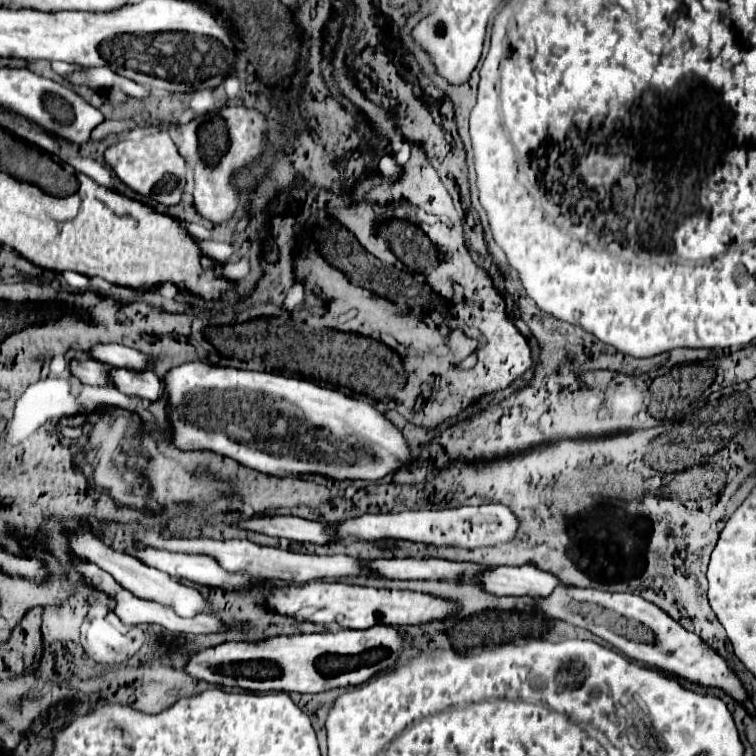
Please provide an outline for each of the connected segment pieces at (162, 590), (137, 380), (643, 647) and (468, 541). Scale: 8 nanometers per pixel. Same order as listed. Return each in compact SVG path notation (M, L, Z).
M70 533L70 545L80 557L86 557L88 561L96 563L100 569L108 571L124 589L128 589L136 597L142 597L142 599L156 601L156 603L162 603L166 607L172 607L180 617L194 617L194 615L200 615L200 613L216 615L214 605L198 589L182 585L178 579L170 577L168 573L162 573L162 571L158 571L154 567L148 567L142 561L138 561L138 559L126 555L126 553L118 553L118 551L110 549L98 537L94 537L92 533Z
M112 369L110 377L114 387L126 395L148 399L148 401L158 401L162 397L162 383L152 371L130 373L126 369Z
M558 587L550 597L538 599L538 609L552 619L562 619L578 627L590 629L600 639L612 643L618 651L646 663L664 673L682 677L700 687L718 687L738 703L748 703L748 693L744 691L736 673L728 667L726 659L704 643L692 631L686 631L678 621L674 621L666 611L654 603L632 595L632 593L606 593L598 589L578 589L578 587Z
M490 503L480 507L456 507L456 509L440 509L440 511L404 511L404 513L388 513L388 515L362 515L356 519L348 519L342 523L334 523L340 531L340 537L356 539L356 541L378 541L378 539L410 539L436 547L462 547L462 549L478 549L478 547L496 547L500 543L508 543L516 537L520 519L506 505Z

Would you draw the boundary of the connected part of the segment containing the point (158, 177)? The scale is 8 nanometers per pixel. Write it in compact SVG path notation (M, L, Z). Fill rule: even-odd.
M156 133L156 135L144 135L142 139L124 139L116 145L110 145L104 153L106 165L116 173L116 177L126 183L132 191L140 191L140 195L146 195L154 201L156 195L170 193L176 189L176 185L182 181L180 177L186 175L186 163L180 157L176 145L172 143L168 133ZM146 177L146 179L138 179Z

